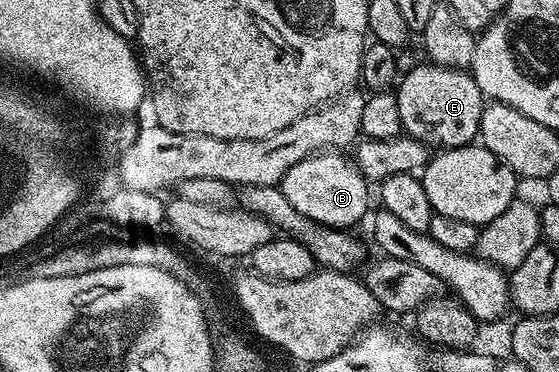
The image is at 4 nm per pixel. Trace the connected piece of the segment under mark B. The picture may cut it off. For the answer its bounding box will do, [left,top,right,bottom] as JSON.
[279,152,370,231]

